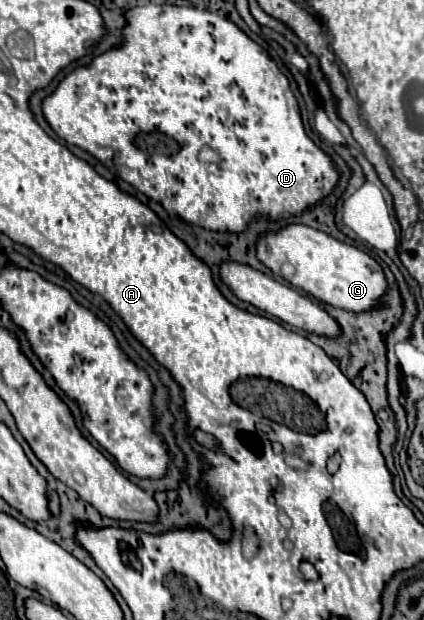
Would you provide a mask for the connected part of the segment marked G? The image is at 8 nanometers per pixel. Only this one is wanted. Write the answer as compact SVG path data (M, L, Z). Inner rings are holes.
M288 225L278 233L270 233L258 241L258 259L278 277L286 279L296 289L302 289L304 293L312 295L314 299L328 303L338 309L346 311L372 311L374 307L380 307L380 299L386 295L388 281L384 277L382 267L364 251L360 251L354 245L346 245L322 231L316 231L308 225Z

